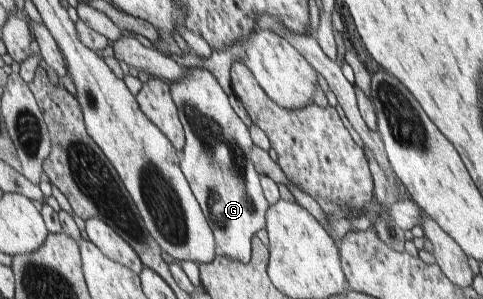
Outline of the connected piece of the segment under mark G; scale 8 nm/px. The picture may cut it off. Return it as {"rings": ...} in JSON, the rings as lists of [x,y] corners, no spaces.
{"rings":[[[189,66],[186,75],[170,85],[186,130],[182,169],[206,217],[210,219],[218,242],[217,254],[248,263],[252,259],[252,238],[266,228],[266,214],[271,204],[264,193],[261,175],[255,171],[255,166],[251,170],[253,176],[249,176],[249,172],[239,170],[235,150],[223,138],[221,126],[215,120],[211,120],[215,118],[217,110],[221,116],[223,106],[231,106],[229,93],[219,79],[203,66]]]}

